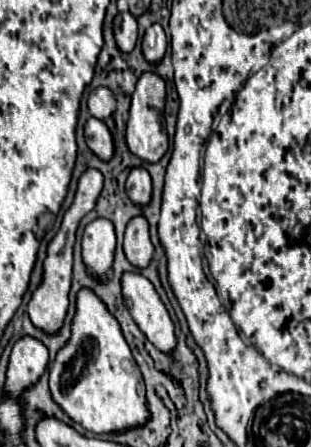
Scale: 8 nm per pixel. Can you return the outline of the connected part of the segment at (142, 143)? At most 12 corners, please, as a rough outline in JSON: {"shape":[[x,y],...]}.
{"shape":[[144,73],[126,125],[128,149],[146,163],[168,151],[164,81]]}

